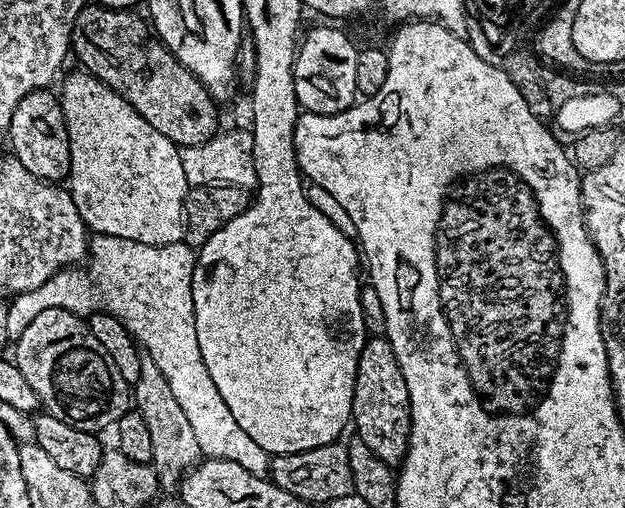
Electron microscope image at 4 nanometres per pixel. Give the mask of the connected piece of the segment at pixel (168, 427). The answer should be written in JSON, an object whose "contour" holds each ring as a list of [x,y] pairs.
{"contour":[[[142,355],[139,366],[139,378],[131,388],[131,400],[135,405],[135,411],[143,418],[147,425],[147,431],[151,433],[151,461],[153,469],[157,471],[157,481],[162,489],[176,489],[184,481],[185,477],[197,467],[202,459],[199,450],[199,442],[191,427],[191,421],[186,412],[180,408],[175,394],[171,394],[171,386],[167,378],[163,378],[163,370],[155,366],[150,356]]]}

